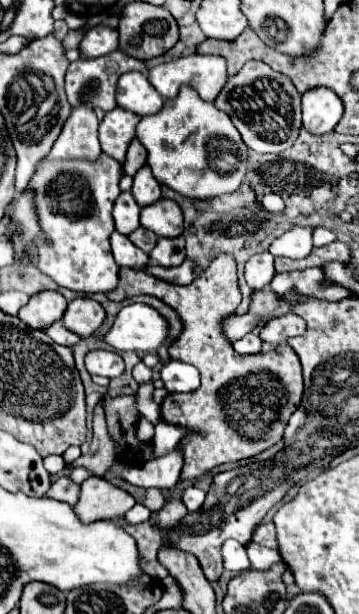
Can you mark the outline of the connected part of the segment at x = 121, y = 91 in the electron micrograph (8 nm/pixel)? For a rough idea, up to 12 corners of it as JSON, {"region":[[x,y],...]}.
{"region":[[137,71],[121,75],[115,99],[139,117],[163,107],[163,97]]}

